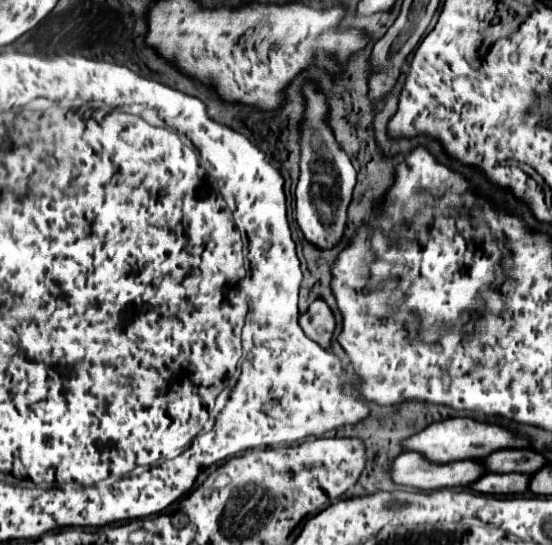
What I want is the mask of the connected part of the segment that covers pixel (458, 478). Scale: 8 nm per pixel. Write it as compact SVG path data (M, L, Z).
M401 453L389 467L389 477L395 485L419 491L435 491L445 487L465 487L465 483L485 475L485 469L473 461L453 461L441 467L425 463L419 455Z

